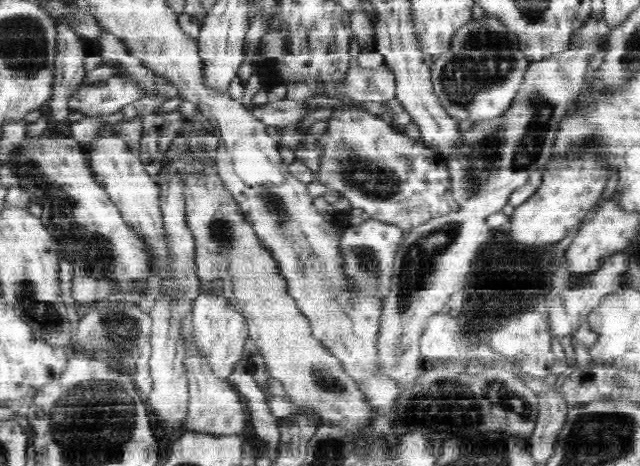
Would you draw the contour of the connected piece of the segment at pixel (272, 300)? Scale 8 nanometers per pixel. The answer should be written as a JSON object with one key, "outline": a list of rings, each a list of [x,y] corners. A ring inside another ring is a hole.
{"outline":[[[215,166],[206,170],[206,180],[200,184],[188,184],[187,223],[194,233],[197,275],[200,277],[203,293],[224,297],[246,322],[248,338],[254,340],[258,353],[266,365],[270,377],[279,380],[295,404],[305,402],[319,410],[324,423],[341,424],[354,430],[366,422],[370,416],[370,404],[360,393],[358,384],[348,374],[339,358],[336,358],[324,344],[312,336],[308,318],[300,312],[298,305],[286,292],[286,280],[278,274],[279,264],[266,250],[253,229],[252,223],[240,212],[232,195],[226,191],[217,176]]]}

